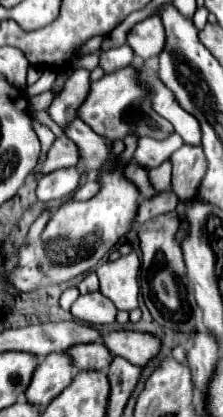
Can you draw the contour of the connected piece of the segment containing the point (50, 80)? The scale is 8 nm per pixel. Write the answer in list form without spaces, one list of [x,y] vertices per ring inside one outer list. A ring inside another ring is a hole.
[[[44,70],[42,76],[40,76],[40,80],[38,80],[34,86],[28,88],[28,94],[30,94],[30,96],[36,96],[36,94],[40,94],[40,92],[50,90],[52,84],[54,84],[54,78],[56,78],[56,72],[54,72],[54,70]]]

